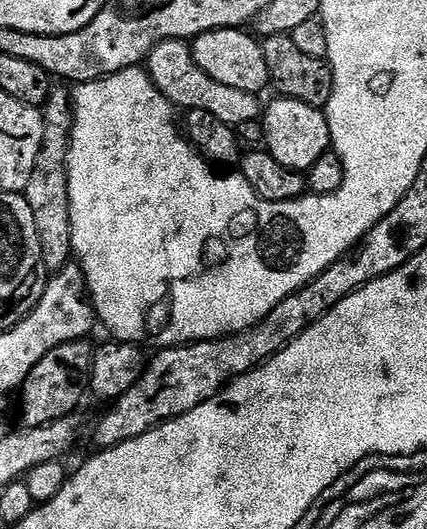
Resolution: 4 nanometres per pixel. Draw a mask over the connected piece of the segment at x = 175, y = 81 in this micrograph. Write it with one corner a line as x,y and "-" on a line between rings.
167,39
157,44
145,60
145,70
157,85
159,92
175,104
176,108
213,113
217,121
225,121
225,125
233,128
244,124
245,121
260,118
260,96
245,93
245,89
233,89
230,85
223,85
221,81
213,81
213,77
209,77
209,73
205,73
205,69
197,65
188,40

